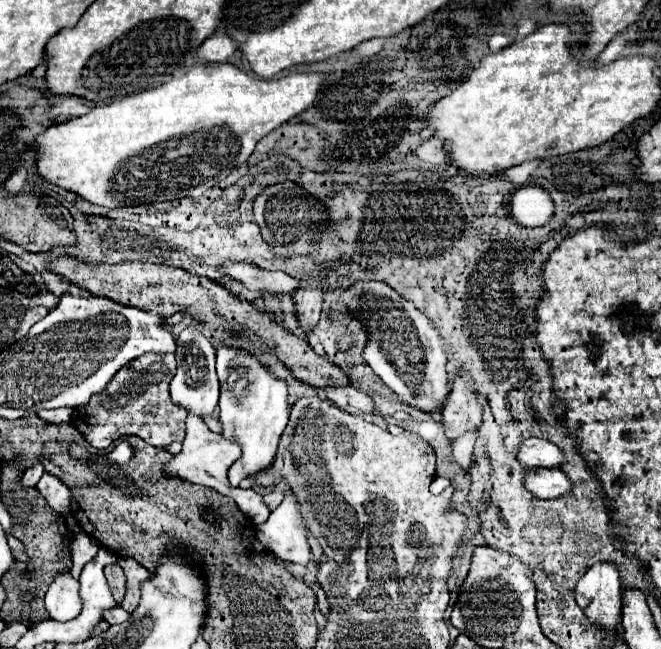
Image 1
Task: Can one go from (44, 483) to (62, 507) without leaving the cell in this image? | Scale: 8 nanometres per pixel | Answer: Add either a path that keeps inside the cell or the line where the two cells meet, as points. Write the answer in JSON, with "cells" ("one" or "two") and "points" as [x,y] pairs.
{"cells":"one","points":[[48,480],[52,490]]}

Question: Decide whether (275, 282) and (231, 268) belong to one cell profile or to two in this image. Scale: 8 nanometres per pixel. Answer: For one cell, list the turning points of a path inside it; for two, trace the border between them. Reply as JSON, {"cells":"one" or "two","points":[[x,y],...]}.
{"cells":"one","points":[[253,282]]}

